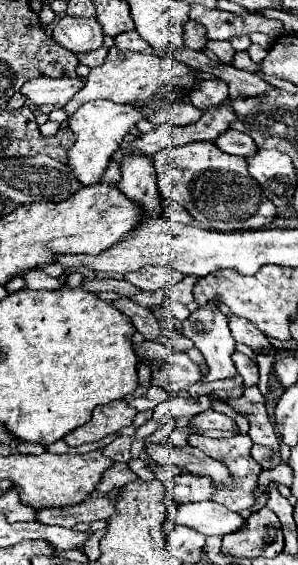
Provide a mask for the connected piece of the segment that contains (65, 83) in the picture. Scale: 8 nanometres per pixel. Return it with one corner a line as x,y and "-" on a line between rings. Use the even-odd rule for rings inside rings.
35,78
29,80
21,92
27,98
27,104
31,106
43,106
43,104
53,104
57,108
63,108
79,88
83,88
85,80
83,78

